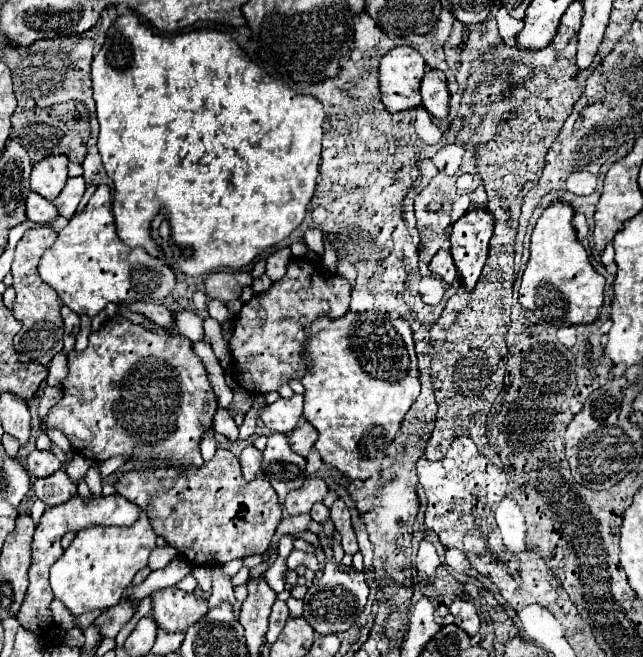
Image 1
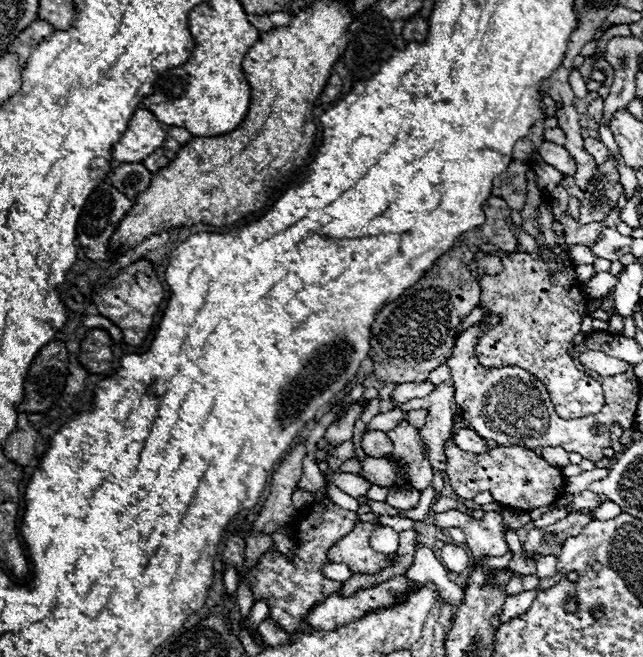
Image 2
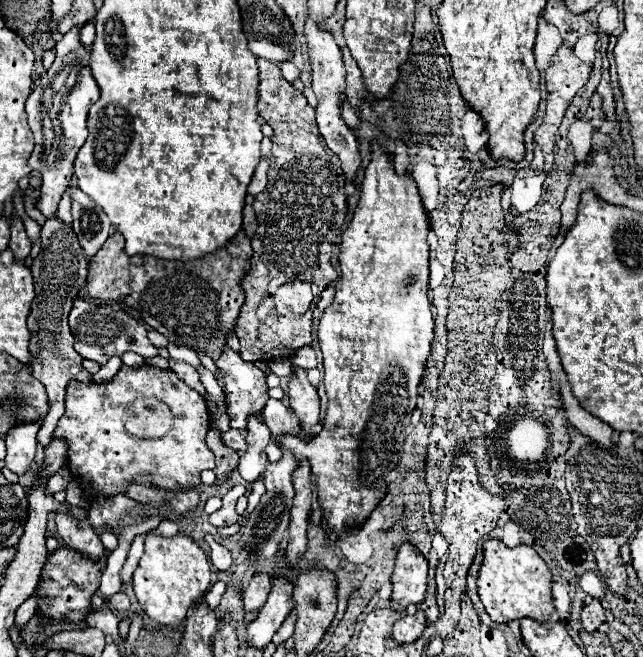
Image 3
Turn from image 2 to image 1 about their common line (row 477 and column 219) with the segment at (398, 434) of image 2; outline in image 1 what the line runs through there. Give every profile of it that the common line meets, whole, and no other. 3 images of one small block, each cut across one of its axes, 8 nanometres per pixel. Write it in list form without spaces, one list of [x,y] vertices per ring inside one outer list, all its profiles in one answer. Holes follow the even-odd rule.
[[[218,408],[212,428],[214,428],[214,432],[220,432],[230,440],[238,438],[238,426],[234,424],[234,420],[232,420],[232,416],[230,416],[230,412],[226,408]]]

